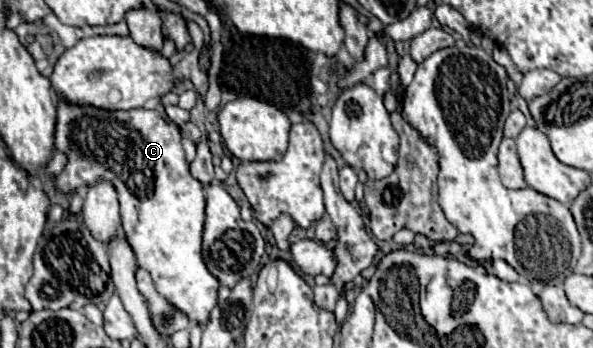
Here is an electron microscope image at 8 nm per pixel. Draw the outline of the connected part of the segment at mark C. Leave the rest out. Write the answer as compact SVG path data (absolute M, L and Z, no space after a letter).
M65 101L57 105L55 147L67 153L69 161L55 185L65 191L77 191L83 185L93 185L101 179L113 181L119 193L123 231L137 255L137 265L151 273L157 291L191 321L199 325L209 323L209 315L217 305L219 281L205 269L201 257L201 233L205 223L205 195L203 185L189 173L189 163L181 147L181 133L177 125L167 125L159 111L131 109L131 111L103 111L95 107L73 107Z

